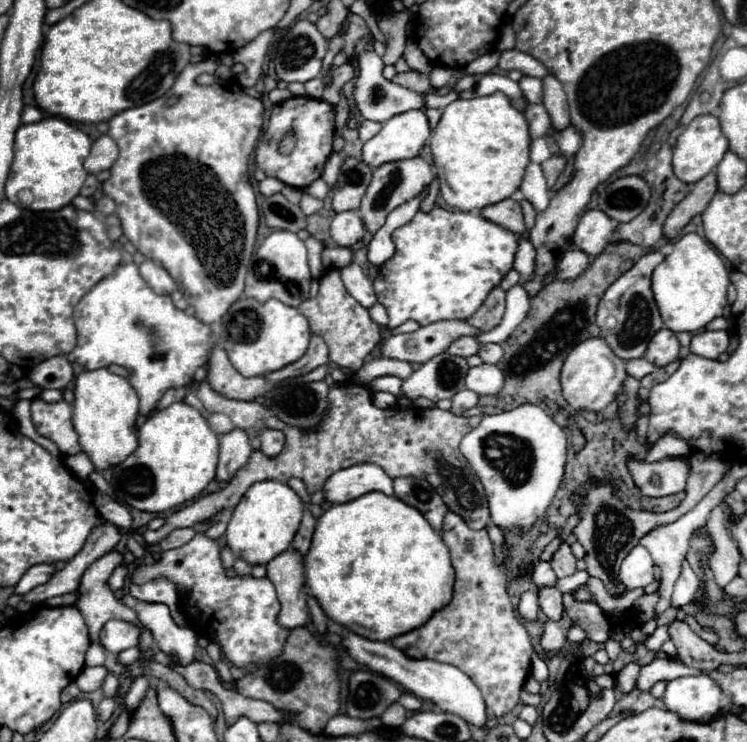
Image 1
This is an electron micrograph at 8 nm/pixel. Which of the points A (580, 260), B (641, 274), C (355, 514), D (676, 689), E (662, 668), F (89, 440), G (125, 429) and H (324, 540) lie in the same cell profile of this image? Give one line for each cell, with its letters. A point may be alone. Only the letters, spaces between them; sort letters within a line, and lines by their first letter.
A
B
C H
D
E
F G

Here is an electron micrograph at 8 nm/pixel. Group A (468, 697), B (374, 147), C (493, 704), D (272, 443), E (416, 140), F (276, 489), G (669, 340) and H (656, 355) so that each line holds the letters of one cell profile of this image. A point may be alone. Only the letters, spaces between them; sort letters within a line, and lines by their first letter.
A
B E
C
D
F
G H

